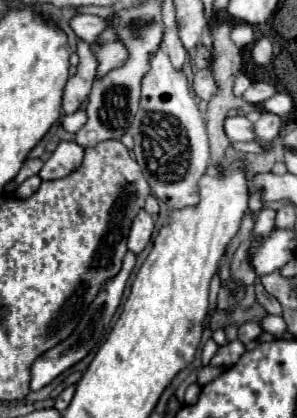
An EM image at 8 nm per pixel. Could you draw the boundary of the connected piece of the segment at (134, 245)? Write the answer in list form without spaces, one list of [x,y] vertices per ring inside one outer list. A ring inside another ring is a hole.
[[[140,210],[138,216],[132,222],[132,228],[130,228],[128,250],[134,252],[134,254],[140,254],[146,248],[146,244],[150,242],[152,232],[154,232],[154,220],[152,220],[152,216],[146,210]]]

